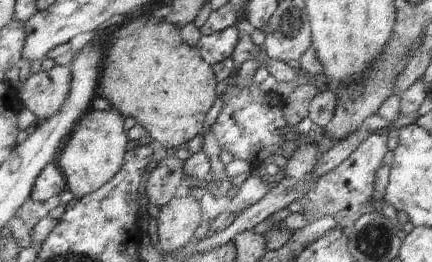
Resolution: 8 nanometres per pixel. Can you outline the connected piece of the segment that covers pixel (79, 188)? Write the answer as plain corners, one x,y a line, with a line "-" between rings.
113,108
107,111
94,110
83,116
72,131
67,146
59,154
56,164
63,171
68,189
75,197
92,194
101,189
123,170
128,150
128,134
125,117

